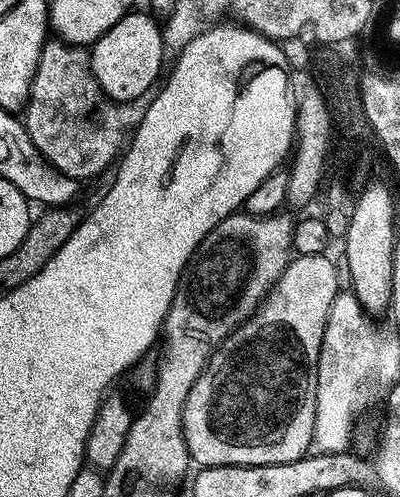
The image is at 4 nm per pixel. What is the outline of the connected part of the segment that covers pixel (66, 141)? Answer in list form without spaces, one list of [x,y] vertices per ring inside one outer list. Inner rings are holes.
[[[48,40],[43,46],[31,96],[25,107],[25,125],[33,144],[66,178],[94,180],[101,171],[108,169],[120,157],[129,135],[147,111],[148,99],[136,98],[133,102],[121,102],[121,110],[107,110],[105,124],[99,124],[103,120],[99,108],[97,126],[89,124],[87,112],[95,100],[99,104],[99,98],[104,97],[101,96],[103,89],[97,88],[99,81],[93,80],[93,75],[91,55],[84,47],[72,46],[62,40]]]

